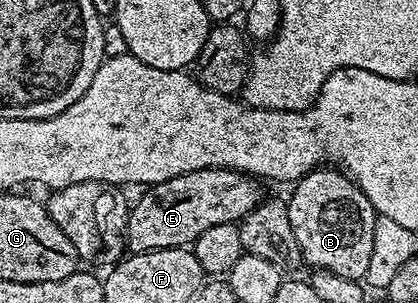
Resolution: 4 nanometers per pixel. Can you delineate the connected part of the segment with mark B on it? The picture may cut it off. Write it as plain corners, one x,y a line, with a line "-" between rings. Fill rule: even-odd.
318,166
306,172
296,181
294,188
297,189
294,190
293,197
288,197
287,203
291,230
295,230
295,242
299,242
302,261
306,265
314,264
314,269
330,272
347,280
360,281
361,275
370,271
369,263
373,253
373,230
370,221
375,216
371,202
367,202
363,190
344,172
333,166

